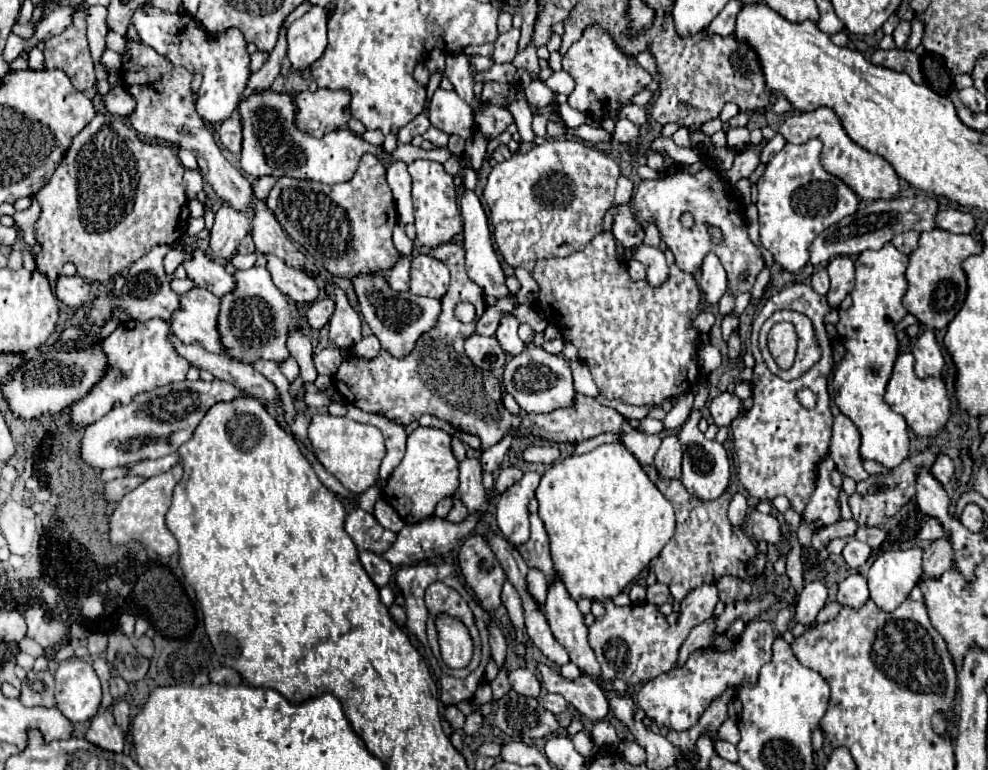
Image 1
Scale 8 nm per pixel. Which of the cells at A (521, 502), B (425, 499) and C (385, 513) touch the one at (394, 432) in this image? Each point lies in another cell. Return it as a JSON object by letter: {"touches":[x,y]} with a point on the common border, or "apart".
{"A":"apart","B":{"touches":[401,458]},"C":"apart"}

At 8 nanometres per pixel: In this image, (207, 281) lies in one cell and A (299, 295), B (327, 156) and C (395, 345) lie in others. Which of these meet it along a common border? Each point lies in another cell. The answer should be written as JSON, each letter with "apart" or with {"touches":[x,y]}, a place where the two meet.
{"A":"apart","B":"apart","C":"apart"}

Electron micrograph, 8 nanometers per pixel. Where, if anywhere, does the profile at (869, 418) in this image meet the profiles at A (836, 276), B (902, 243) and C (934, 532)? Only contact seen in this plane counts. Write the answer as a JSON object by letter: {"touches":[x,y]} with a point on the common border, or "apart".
{"A":{"touches":[854,277]},"B":{"touches":[898,249]},"C":"apart"}

